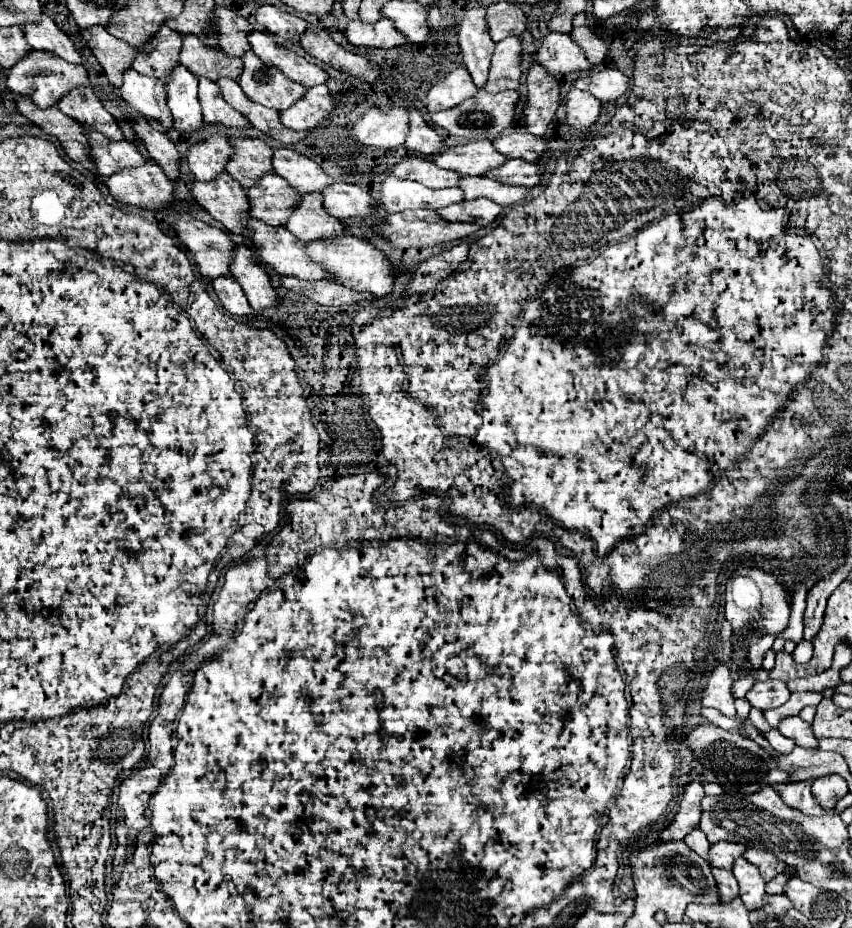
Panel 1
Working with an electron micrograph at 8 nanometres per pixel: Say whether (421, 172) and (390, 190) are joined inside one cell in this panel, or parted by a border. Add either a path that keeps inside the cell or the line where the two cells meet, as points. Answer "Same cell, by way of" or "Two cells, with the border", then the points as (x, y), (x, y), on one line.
Two cells, with the border (390, 176), (395, 176), (399, 179), (413, 180), (431, 189), (458, 188)

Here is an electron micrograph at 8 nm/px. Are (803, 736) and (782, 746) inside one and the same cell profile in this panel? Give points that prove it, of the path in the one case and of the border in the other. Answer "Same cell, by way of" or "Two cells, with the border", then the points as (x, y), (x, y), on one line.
Two cells, with the border (779, 729), (781, 735), (784, 735), (789, 739), (793, 739), (793, 741), (796, 743), (796, 746)

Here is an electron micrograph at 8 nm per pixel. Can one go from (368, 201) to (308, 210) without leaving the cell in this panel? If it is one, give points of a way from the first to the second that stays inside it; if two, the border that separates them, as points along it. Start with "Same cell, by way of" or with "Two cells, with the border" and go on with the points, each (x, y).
Two cells, with the border (322, 193), (322, 196), (324, 197), (324, 206), (325, 209), (328, 211), (328, 214), (331, 214), (338, 220), (343, 221)

